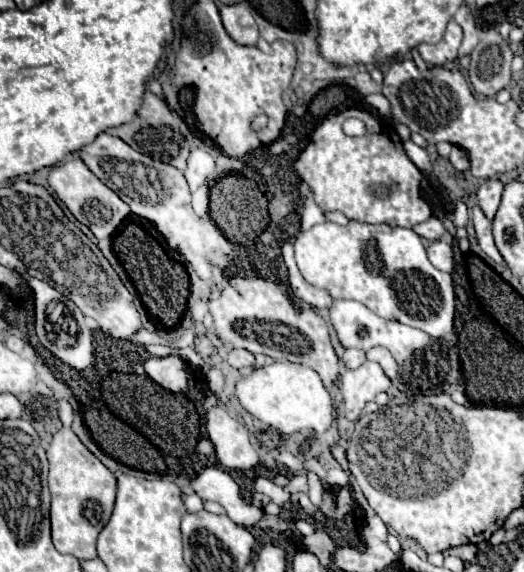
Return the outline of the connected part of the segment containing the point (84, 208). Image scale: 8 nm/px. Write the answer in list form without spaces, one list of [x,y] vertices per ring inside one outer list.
[[[78,158],[54,166],[48,176],[48,184],[56,192],[56,196],[66,204],[66,208],[74,214],[74,218],[88,226],[96,238],[108,238],[118,228],[118,224],[130,214],[128,204],[122,202],[114,190],[102,184]]]

